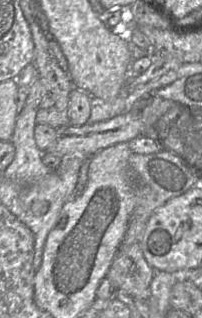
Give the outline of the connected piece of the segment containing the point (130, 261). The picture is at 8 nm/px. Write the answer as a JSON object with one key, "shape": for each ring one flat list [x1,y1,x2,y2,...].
{"shape":[[122,243,109,267,106,277,117,291,125,292,133,298,148,300,155,270,147,263,140,243,123,246]]}

